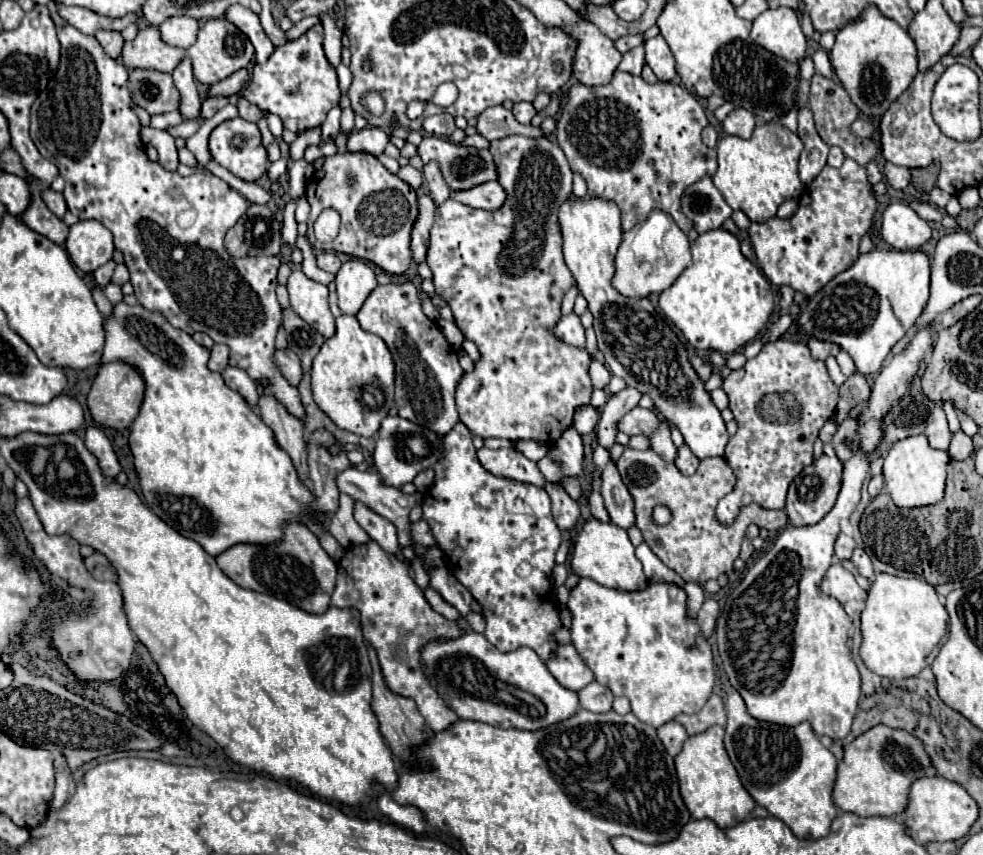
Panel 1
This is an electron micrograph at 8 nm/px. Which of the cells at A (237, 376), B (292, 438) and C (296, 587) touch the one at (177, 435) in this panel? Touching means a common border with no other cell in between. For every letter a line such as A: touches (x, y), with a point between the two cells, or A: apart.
A: touches (236, 391)
B: touches (279, 445)
C: touches (260, 544)

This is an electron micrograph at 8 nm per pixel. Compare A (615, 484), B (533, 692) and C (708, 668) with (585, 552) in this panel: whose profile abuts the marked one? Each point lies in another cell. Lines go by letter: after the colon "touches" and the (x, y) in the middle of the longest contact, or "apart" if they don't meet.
A: touches (618, 525)
B: apart
C: touches (611, 587)

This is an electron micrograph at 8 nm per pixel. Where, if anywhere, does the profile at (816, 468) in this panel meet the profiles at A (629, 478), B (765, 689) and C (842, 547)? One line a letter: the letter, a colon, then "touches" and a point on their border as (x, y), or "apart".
A: touches (787, 516)
B: touches (829, 509)
C: apart

